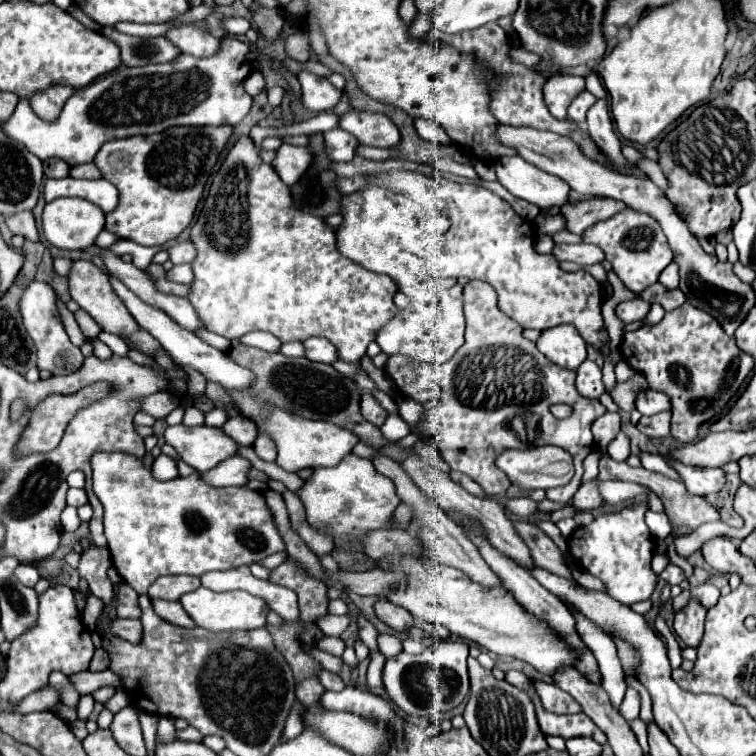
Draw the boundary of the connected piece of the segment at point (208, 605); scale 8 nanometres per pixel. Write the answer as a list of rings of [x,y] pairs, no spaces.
[[[200,586],[194,592],[188,592],[180,598],[182,608],[186,614],[196,622],[196,626],[206,628],[210,632],[234,632],[234,630],[254,630],[262,628],[266,624],[266,614],[270,608],[266,608],[266,602],[258,596],[252,596],[244,590],[234,592],[214,592],[210,588]]]

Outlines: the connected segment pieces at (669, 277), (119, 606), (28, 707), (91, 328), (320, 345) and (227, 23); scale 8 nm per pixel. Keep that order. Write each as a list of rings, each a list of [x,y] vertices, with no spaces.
[[[672,262],[662,274],[660,274],[660,282],[666,286],[666,288],[676,288],[678,282],[680,282],[680,276],[678,276],[678,264]]]
[[[118,584],[118,596],[116,596],[116,616],[118,618],[140,618],[138,610],[138,594],[128,584]]]
[[[46,686],[38,692],[32,692],[30,696],[26,696],[20,704],[18,704],[18,710],[20,714],[26,714],[26,712],[40,712],[40,710],[50,710],[54,704],[60,702],[60,690],[52,688],[52,686]]]
[[[84,310],[76,312],[76,322],[78,322],[78,326],[86,338],[96,338],[100,334],[100,326]]]
[[[306,338],[306,342],[302,342],[302,344],[306,348],[306,358],[310,358],[314,362],[332,364],[336,360],[336,348],[326,338]]]
[[[230,18],[230,20],[224,20],[222,24],[224,24],[224,30],[234,36],[244,36],[246,30],[250,28],[250,22],[242,20],[242,18]]]

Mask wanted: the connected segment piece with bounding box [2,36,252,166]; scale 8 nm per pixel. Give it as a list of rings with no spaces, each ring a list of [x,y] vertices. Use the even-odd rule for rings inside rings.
[[[220,38],[222,50],[218,54],[212,54],[210,58],[194,58],[190,54],[178,54],[174,62],[166,64],[148,64],[142,68],[118,68],[116,72],[110,72],[96,82],[92,82],[86,88],[76,90],[68,102],[62,108],[62,114],[56,122],[44,122],[40,120],[26,98],[22,98],[10,116],[8,122],[2,124],[2,132],[24,144],[34,156],[40,160],[48,158],[62,158],[70,166],[92,162],[100,146],[108,140],[116,138],[126,138],[126,136],[136,136],[136,134],[154,134],[154,132],[164,132],[170,126],[236,126],[238,122],[244,120],[244,116],[252,108],[252,98],[244,90],[244,80],[252,72],[250,64],[250,46],[238,38]]]

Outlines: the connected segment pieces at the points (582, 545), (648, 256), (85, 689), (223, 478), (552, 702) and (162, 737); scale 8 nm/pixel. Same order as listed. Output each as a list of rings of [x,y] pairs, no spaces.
[[[634,504],[616,514],[598,514],[590,526],[578,528],[568,538],[568,552],[574,562],[588,570],[592,576],[600,578],[608,586],[608,594],[626,606],[632,602],[648,600],[656,586],[656,574],[650,568],[656,546],[644,522],[646,510],[646,504]]]
[[[632,208],[614,214],[614,218],[596,222],[594,226],[590,226],[590,230],[584,230],[582,242],[602,248],[606,260],[612,264],[612,270],[632,292],[642,292],[644,288],[656,284],[658,274],[674,260],[660,224],[650,214]]]
[[[104,670],[104,672],[78,672],[70,676],[72,686],[76,688],[78,694],[94,694],[96,690],[104,688],[104,686],[114,686],[114,688],[122,688],[122,680],[112,674],[112,670]]]
[[[234,456],[234,458],[220,462],[214,470],[208,470],[204,474],[204,480],[210,486],[244,486],[248,484],[250,468],[252,464],[246,458]]]
[[[534,680],[534,686],[536,686],[538,696],[540,696],[546,710],[550,710],[554,714],[578,714],[578,712],[582,712],[580,704],[570,694],[560,690],[558,686],[552,686],[552,684],[546,684],[540,680]]]
[[[160,716],[160,720],[158,720],[158,742],[172,742],[172,740],[176,740],[174,720]]]

